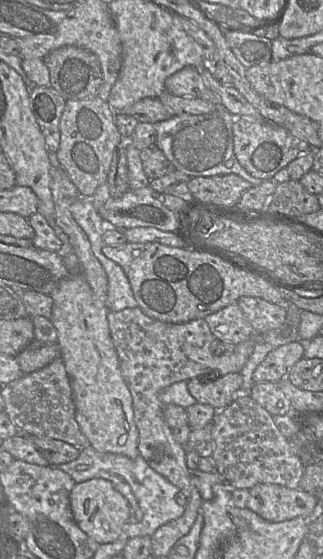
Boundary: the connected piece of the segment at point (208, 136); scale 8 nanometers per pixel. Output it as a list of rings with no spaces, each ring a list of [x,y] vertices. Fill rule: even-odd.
[[[216,105],[216,109],[207,114],[175,115],[153,124],[156,130],[155,145],[173,164],[175,170],[188,177],[236,174],[253,186],[261,185],[263,180],[248,173],[234,154],[234,120],[235,117],[222,105]]]

